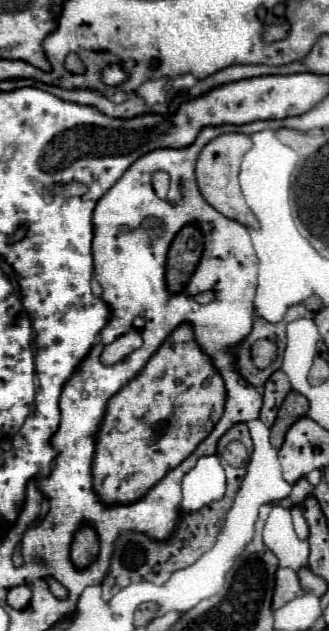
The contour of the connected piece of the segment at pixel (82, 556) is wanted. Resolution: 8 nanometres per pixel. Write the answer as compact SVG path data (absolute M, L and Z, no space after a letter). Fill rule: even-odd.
M84 525L76 531L72 541L72 561L78 569L88 567L98 557L98 535L96 529Z

